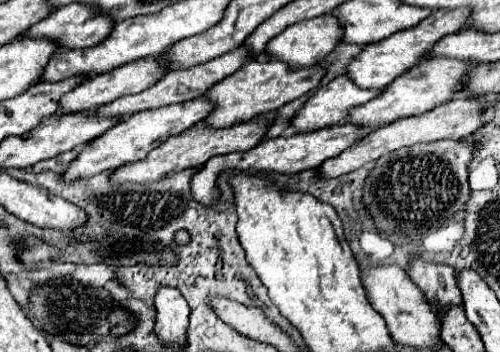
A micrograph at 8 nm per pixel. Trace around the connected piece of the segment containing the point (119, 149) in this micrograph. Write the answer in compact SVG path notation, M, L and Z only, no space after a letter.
M196 98L182 104L172 104L166 108L154 108L154 110L142 110L134 116L126 116L122 122L118 122L114 128L92 140L80 156L70 164L66 170L66 180L82 178L82 176L94 176L104 170L116 170L122 164L132 164L138 160L144 160L152 148L162 144L166 138L176 136L184 132L186 128L202 122L210 112L214 112L214 104L208 98Z

